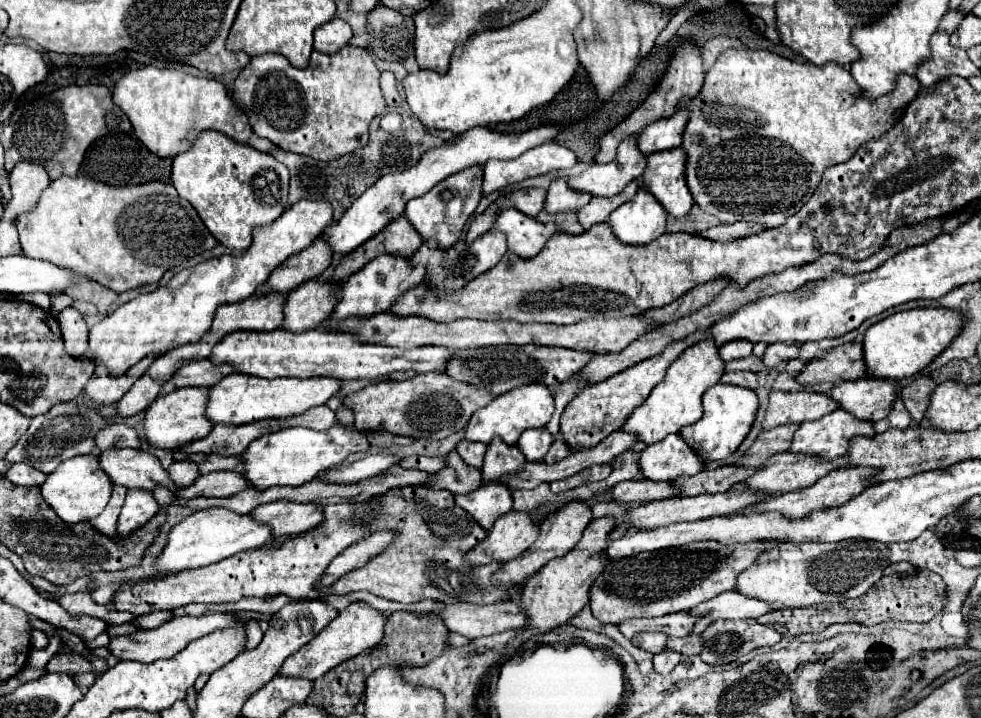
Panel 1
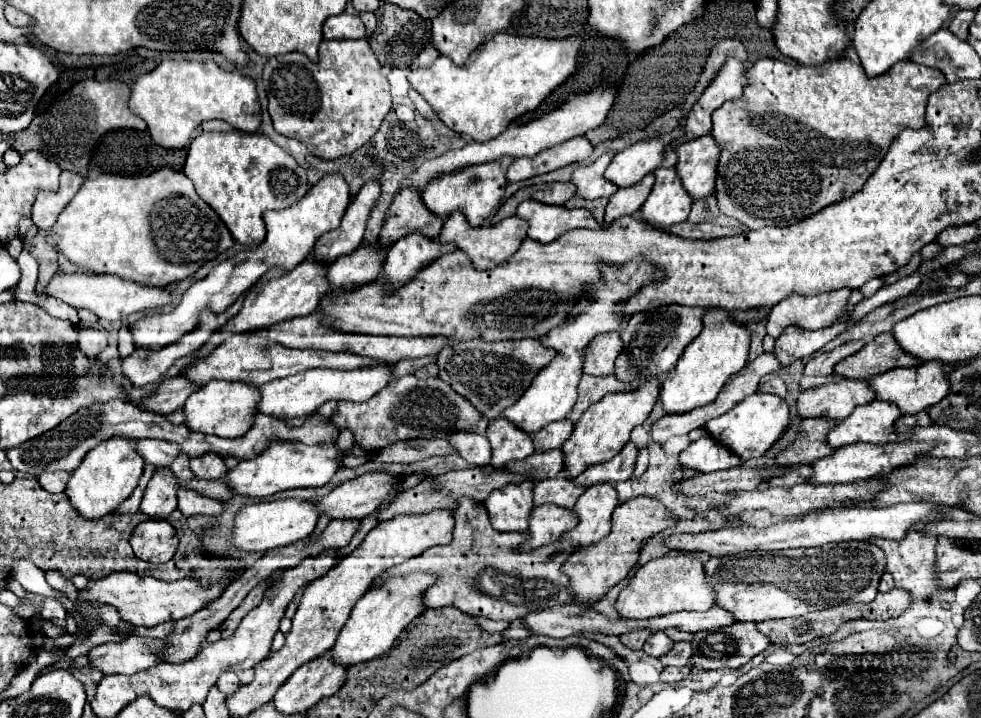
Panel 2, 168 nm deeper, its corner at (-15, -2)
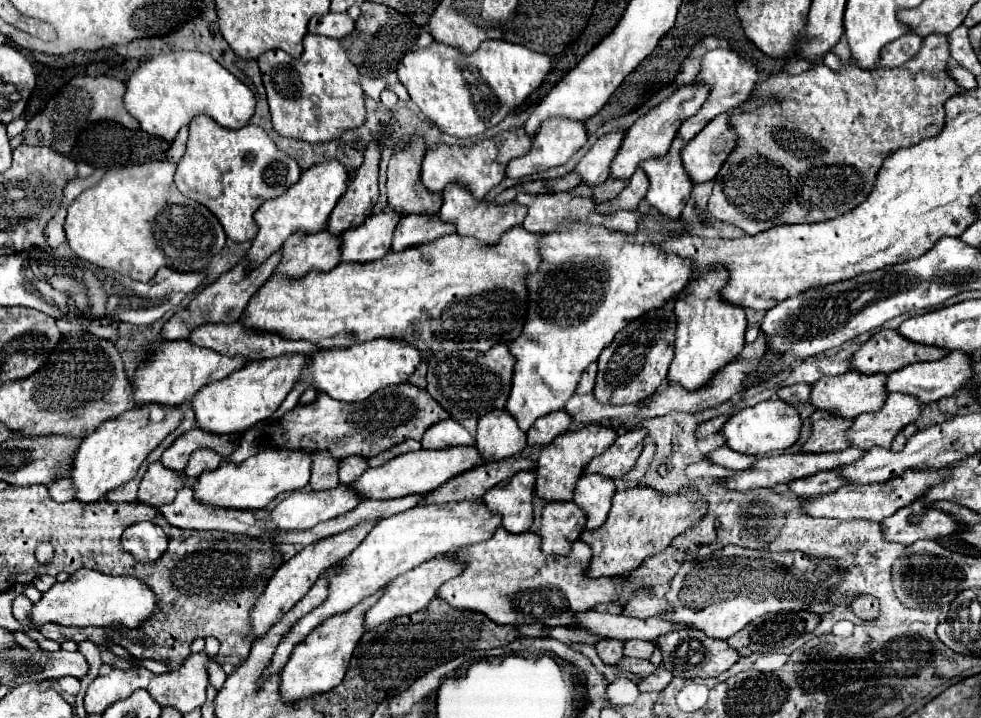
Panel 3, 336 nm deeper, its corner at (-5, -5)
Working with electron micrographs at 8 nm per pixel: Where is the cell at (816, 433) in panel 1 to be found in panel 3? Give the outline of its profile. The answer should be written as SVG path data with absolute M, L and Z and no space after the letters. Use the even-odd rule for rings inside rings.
M902 392L888 394L886 404L878 412L860 414L852 428L848 430L850 444L870 450L874 446L890 448L894 436L908 424L914 424L920 416L926 404L918 402L918 398Z

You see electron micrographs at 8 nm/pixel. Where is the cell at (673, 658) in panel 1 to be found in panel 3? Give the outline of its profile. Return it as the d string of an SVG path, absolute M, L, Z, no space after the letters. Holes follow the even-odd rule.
M658 666L648 678L640 680L638 690L640 692L660 692L660 690L664 690L670 684L670 680L672 680L672 674L666 668Z

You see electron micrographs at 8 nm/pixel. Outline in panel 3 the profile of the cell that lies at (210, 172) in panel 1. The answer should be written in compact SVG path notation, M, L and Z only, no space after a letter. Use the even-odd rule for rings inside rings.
M198 114L192 118L188 128L190 136L186 152L176 170L178 190L212 210L222 222L228 238L234 242L252 240L258 232L254 212L262 206L262 202L284 194L298 182L298 162L278 150L268 134L256 124L246 124L240 130L228 130L216 124L210 116Z

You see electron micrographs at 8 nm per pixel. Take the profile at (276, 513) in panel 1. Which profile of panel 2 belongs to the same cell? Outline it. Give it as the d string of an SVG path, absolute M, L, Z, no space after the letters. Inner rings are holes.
M366 473L338 485L328 495L312 501L312 505L318 511L318 517L364 519L384 503L396 483L398 479L392 479L386 473Z

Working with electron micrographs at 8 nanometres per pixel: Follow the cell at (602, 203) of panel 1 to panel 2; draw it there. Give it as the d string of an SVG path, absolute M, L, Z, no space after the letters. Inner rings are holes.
M646 175L646 179L642 179L636 187L630 187L630 189L618 189L608 205L606 205L606 223L610 225L614 219L622 217L622 215L632 215L636 213L642 203L646 201L646 197L650 195L652 191L652 185L654 185L654 175Z

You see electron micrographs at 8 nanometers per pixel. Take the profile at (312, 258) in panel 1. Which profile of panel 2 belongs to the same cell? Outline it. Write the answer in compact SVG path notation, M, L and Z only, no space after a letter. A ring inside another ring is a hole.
M376 181L366 183L360 189L360 193L350 203L340 227L336 231L330 231L328 235L322 235L316 241L312 257L318 263L328 265L330 261L336 261L340 255L350 255L352 251L356 251L356 247L360 247L370 209L376 203L378 195L380 195L380 185Z

